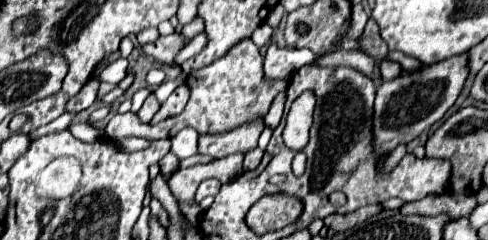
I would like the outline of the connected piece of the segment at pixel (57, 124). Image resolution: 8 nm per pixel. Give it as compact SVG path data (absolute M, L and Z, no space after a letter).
M62 114L60 117L52 121L51 123L42 126L42 128L36 128L32 132L28 132L28 138L40 138L40 136L56 132L67 130L68 126L72 123L75 114Z

